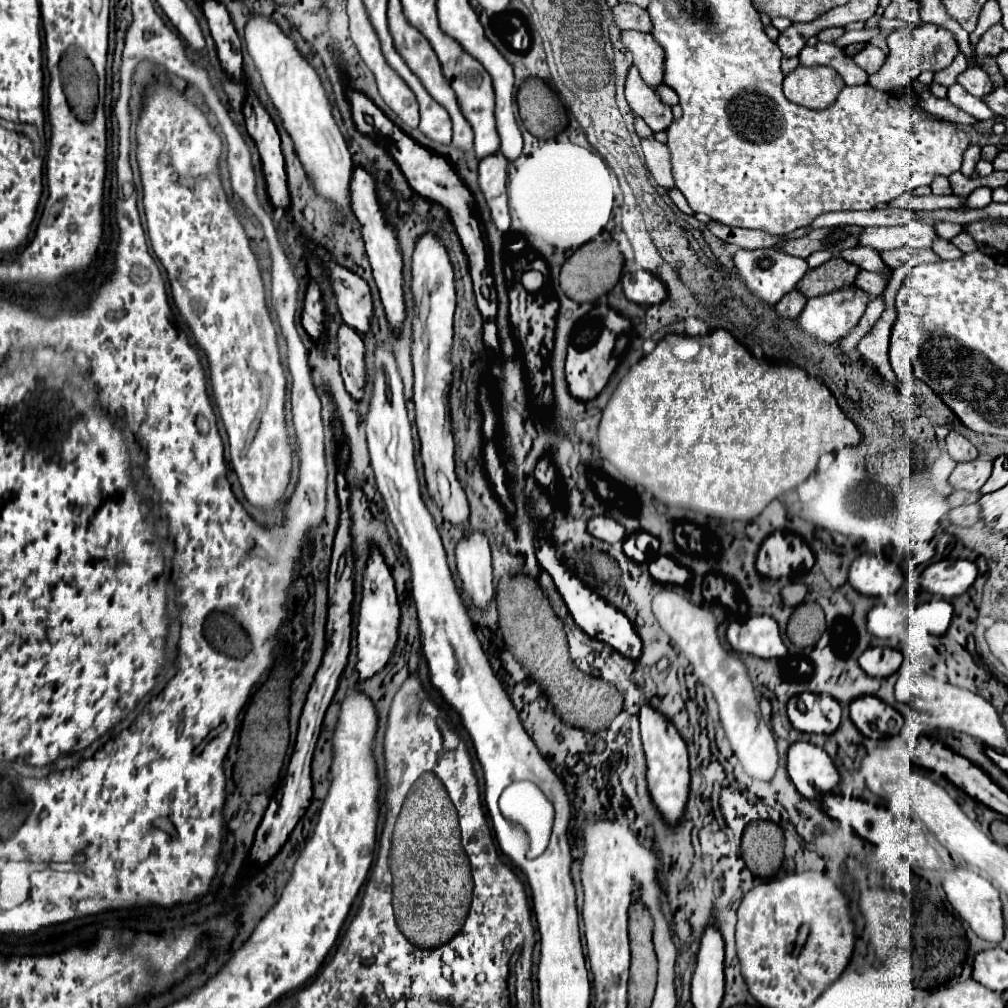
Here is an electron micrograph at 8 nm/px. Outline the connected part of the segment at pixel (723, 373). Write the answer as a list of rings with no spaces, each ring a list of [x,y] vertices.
[[[716,329],[706,337],[692,337],[685,334],[671,333],[666,335],[652,353],[644,355],[636,365],[628,369],[628,373],[620,379],[618,387],[610,395],[606,407],[602,409],[602,419],[598,427],[598,449],[604,459],[608,459],[622,475],[634,479],[646,491],[650,491],[660,503],[672,507],[696,507],[702,511],[712,511],[730,519],[752,519],[760,515],[760,511],[784,491],[790,491],[806,481],[806,477],[816,469],[822,453],[832,453],[844,445],[860,443],[860,431],[856,425],[840,411],[832,393],[814,377],[808,377],[804,369],[794,365],[778,365],[778,363],[760,363],[746,347],[742,347],[728,331]]]

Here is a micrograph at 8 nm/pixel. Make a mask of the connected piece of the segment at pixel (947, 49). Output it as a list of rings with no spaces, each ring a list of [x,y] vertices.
[[[926,23],[916,29],[896,29],[886,38],[889,55],[885,65],[868,77],[868,83],[875,89],[896,92],[896,89],[903,90],[910,81],[914,81],[922,71],[940,71],[952,63],[952,59],[958,53],[958,43],[954,41],[952,33],[946,29]]]

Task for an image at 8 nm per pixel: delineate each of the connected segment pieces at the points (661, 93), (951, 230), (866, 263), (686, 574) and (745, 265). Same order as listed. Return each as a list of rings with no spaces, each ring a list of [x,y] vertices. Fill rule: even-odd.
[[[662,83],[662,85],[658,85],[654,91],[658,93],[658,97],[660,97],[660,101],[662,101],[662,103],[666,103],[666,105],[670,105],[670,107],[678,105],[676,91],[674,91],[674,89],[670,89],[668,85],[664,85],[664,83]]]
[[[939,222],[935,224],[935,230],[939,237],[950,241],[962,232],[962,226],[957,223]]]
[[[854,247],[854,249],[846,249],[840,253],[846,261],[858,265],[860,269],[870,269],[870,271],[876,271],[876,273],[884,273],[884,271],[890,271],[886,267],[886,263],[880,259],[878,251],[870,249],[870,247]]]
[[[658,557],[656,561],[652,561],[650,573],[656,581],[666,583],[666,585],[686,585],[690,579],[690,571],[680,567],[670,557]]]
[[[772,247],[770,249],[754,249],[754,251],[738,249],[734,255],[734,267],[736,267],[738,275],[742,277],[744,285],[748,287],[748,291],[764,305],[776,305],[788,291],[792,291],[796,287],[796,283],[808,271],[808,263],[804,259],[792,257],[792,255],[772,249]]]

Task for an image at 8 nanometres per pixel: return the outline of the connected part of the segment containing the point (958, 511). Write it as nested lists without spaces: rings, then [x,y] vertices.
[[[972,503],[972,505],[954,507],[954,509],[948,513],[948,519],[950,519],[954,525],[970,527],[970,525],[974,525],[974,523],[980,519],[980,505],[978,505],[978,503]]]

